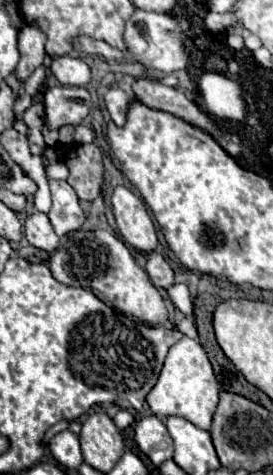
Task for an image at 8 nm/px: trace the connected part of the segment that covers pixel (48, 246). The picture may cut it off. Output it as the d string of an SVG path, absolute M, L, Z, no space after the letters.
M31 213L31 217L25 219L25 239L37 247L43 249L47 253L53 253L57 249L59 237L55 235L49 219L45 213Z

